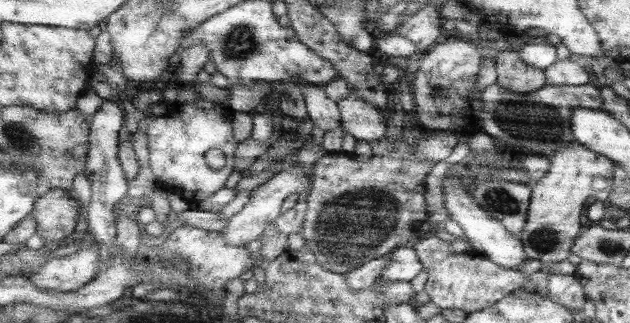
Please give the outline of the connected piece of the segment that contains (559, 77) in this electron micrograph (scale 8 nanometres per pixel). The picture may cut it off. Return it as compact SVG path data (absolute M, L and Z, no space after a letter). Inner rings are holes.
M568 58L558 60L543 69L546 86L553 87L577 87L593 82L591 73Z

